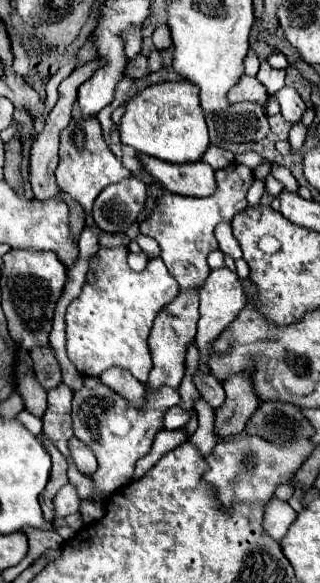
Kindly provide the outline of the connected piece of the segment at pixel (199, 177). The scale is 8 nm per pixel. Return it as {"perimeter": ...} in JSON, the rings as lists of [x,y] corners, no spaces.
{"perimeter":[[[139,155],[147,171],[157,177],[171,193],[191,195],[191,197],[209,197],[215,193],[215,171],[211,165],[197,161],[197,165],[165,165],[153,157]]]}

